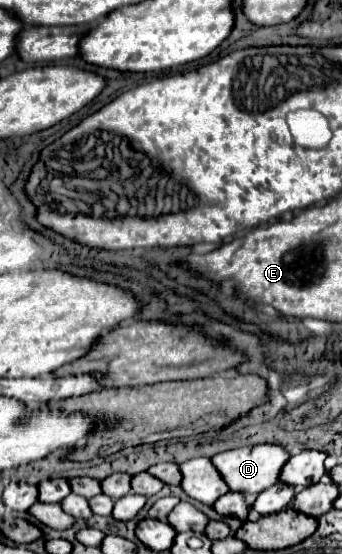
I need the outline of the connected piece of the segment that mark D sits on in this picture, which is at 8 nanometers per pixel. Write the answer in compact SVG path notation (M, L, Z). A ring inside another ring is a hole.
M255 444L255 446L243 446L243 448L215 454L211 460L231 490L237 490L247 494L249 498L255 498L259 496L259 492L267 490L279 480L281 468L287 464L289 458L291 458L289 452L279 444Z

